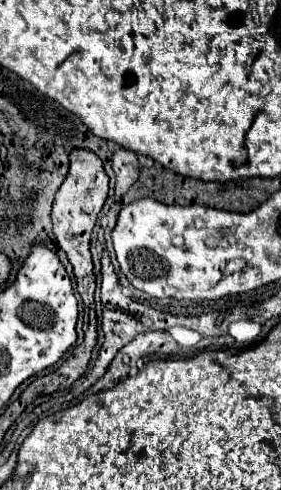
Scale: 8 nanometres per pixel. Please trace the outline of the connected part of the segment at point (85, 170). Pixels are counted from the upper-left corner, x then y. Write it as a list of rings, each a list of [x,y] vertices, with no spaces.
[[[77,150],[71,154],[71,168],[65,182],[59,186],[53,202],[53,234],[61,250],[65,250],[75,278],[95,278],[93,262],[91,262],[91,232],[97,222],[97,214],[101,212],[109,190],[109,178],[103,170],[103,162],[89,150]]]

